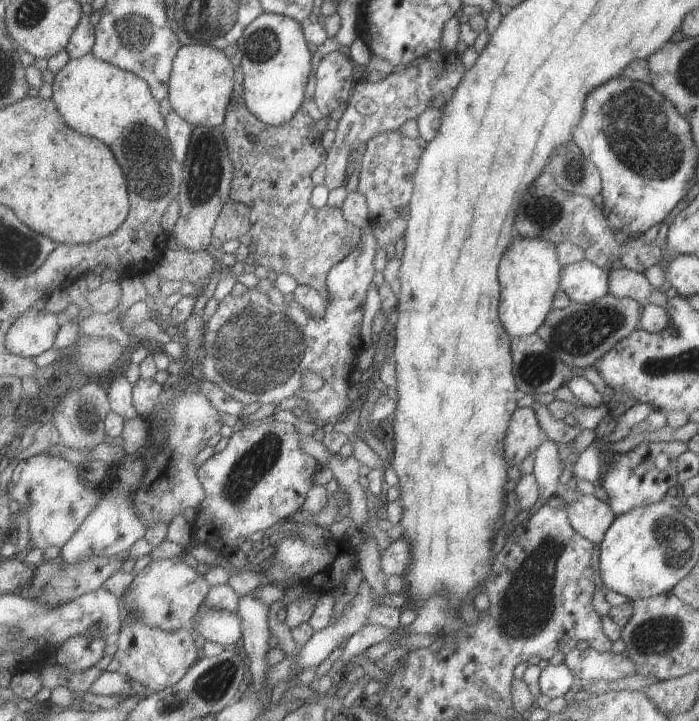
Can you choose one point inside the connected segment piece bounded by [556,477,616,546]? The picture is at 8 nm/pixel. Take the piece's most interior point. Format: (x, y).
(590, 517)

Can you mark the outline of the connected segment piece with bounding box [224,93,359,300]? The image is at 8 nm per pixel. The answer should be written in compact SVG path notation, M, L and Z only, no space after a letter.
M242 93L232 98L224 126L236 169L230 199L251 208L249 234L256 245L255 265L264 265L276 274L291 274L299 285L315 288L328 300L327 274L355 249L359 228L345 221L341 207L317 209L311 204L316 186L313 172L328 158L323 134L315 124L302 109L291 122L269 126L249 111Z

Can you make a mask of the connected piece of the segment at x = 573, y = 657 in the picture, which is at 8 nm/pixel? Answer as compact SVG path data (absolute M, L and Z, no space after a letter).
M588 647L583 652L569 650L564 656L562 662L577 679L615 681L623 676L635 674L635 664L629 660L625 652L603 653Z

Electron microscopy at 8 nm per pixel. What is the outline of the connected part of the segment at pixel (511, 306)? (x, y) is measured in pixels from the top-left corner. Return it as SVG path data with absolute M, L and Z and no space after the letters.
M519 236L513 238L509 248L501 254L499 260L499 322L503 332L509 338L521 338L536 333L537 328L545 321L547 312L552 310L551 302L555 292L560 289L560 266L555 254L555 245L545 240L521 240Z

